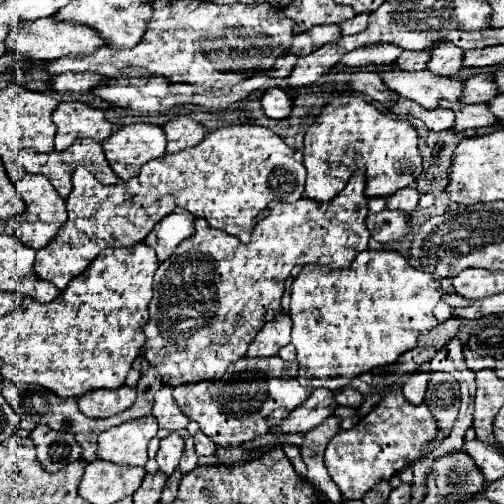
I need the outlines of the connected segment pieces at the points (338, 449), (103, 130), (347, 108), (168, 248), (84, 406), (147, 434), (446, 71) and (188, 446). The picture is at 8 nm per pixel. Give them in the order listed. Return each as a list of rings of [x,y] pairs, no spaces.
[[[396,391],[396,393],[390,393],[388,397],[384,397],[366,417],[360,419],[360,423],[354,429],[338,431],[326,447],[324,463],[326,463],[326,469],[332,477],[332,481],[340,487],[342,495],[346,499],[360,499],[362,493],[372,489],[376,481],[390,479],[392,475],[396,475],[404,467],[408,467],[412,461],[418,461],[422,457],[424,447],[428,447],[436,439],[436,433],[438,433],[438,421],[430,413],[430,409],[426,409],[424,403],[422,405],[410,405],[402,397],[402,393]]]
[[[60,103],[52,121],[56,125],[56,151],[68,149],[76,139],[90,137],[94,141],[104,141],[112,133],[112,125],[100,109],[86,103]]]
[[[342,95],[332,103],[328,103],[322,109],[322,113],[316,117],[316,121],[308,127],[304,135],[304,167],[308,171],[306,195],[310,199],[330,201],[334,195],[338,195],[344,189],[346,185],[344,175],[350,175],[350,171],[356,171],[360,167],[366,167],[366,195],[388,197],[402,187],[414,185],[416,175],[422,173],[422,157],[418,155],[416,129],[408,121],[390,119],[388,115],[380,113],[372,103],[364,101],[360,95]]]
[[[184,209],[180,211],[174,211],[170,213],[168,217],[164,217],[150,233],[148,237],[144,239],[146,245],[150,245],[156,255],[158,255],[158,261],[164,261],[168,259],[174,249],[194,233],[194,215],[192,213],[186,213]]]
[[[128,385],[118,389],[94,389],[78,397],[78,407],[84,415],[102,419],[126,411],[136,399],[136,391]]]
[[[146,415],[112,427],[98,437],[98,459],[116,465],[144,467],[148,459],[148,441],[156,437],[156,431],[158,423],[154,415]]]
[[[442,41],[438,47],[432,49],[428,61],[428,71],[442,75],[442,77],[454,77],[456,71],[462,67],[464,61],[464,51],[456,47],[452,41]]]
[[[180,429],[178,435],[184,437],[184,453],[182,453],[182,459],[180,459],[180,469],[182,469],[182,473],[188,473],[190,469],[196,467],[196,459],[198,459],[198,455],[194,451],[194,439],[188,435],[186,429]]]

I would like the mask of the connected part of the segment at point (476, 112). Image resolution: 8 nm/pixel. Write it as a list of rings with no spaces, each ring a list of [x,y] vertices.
[[[442,101],[442,107],[454,109],[456,121],[454,121],[452,131],[456,131],[456,133],[496,123],[496,117],[488,111],[486,105],[462,105],[462,103],[456,105],[456,103],[450,103],[450,101]]]

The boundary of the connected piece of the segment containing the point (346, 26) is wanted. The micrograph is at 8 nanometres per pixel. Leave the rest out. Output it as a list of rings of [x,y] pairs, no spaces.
[[[358,13],[358,15],[354,15],[352,19],[344,21],[344,23],[340,25],[340,29],[342,29],[344,35],[352,35],[352,33],[364,31],[366,25],[368,25],[368,13]]]

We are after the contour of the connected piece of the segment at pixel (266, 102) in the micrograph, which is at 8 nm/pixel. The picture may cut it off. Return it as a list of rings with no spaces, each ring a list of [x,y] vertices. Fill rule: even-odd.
[[[270,87],[264,91],[262,95],[262,107],[264,107],[264,113],[272,119],[284,119],[290,115],[290,107],[292,107],[292,101],[288,99],[288,95],[280,89],[280,87]]]

